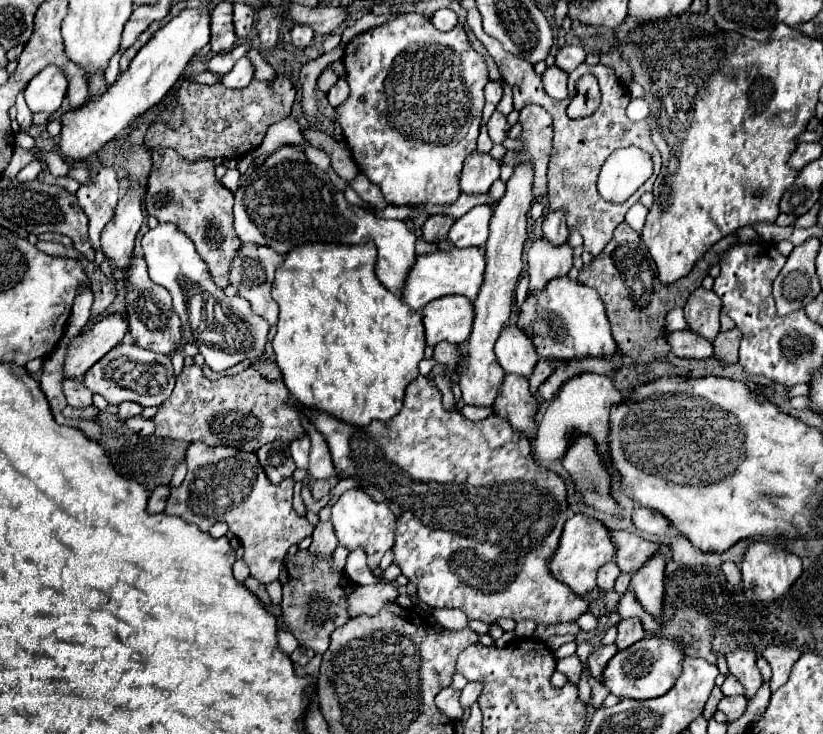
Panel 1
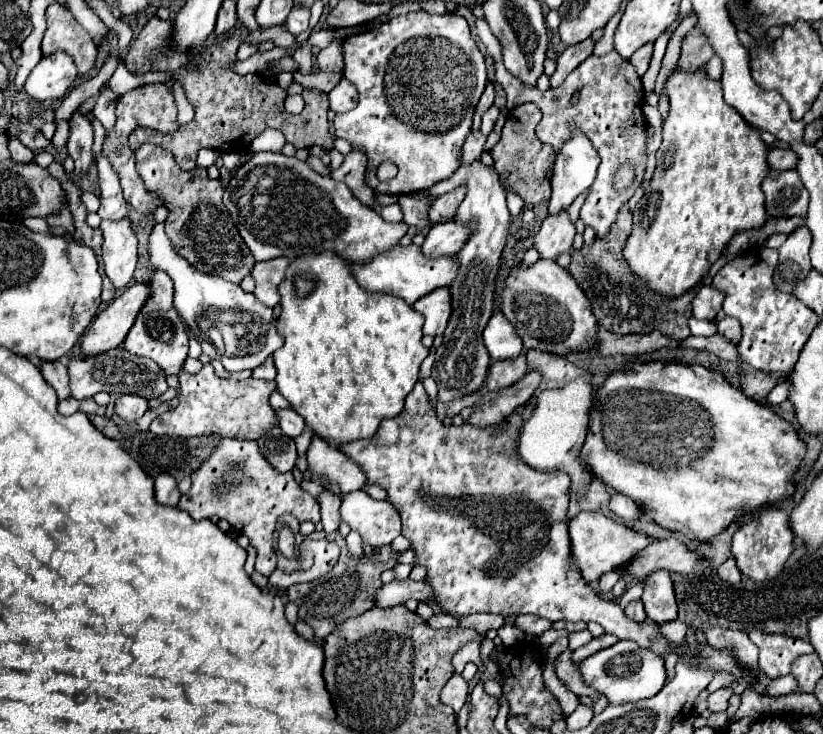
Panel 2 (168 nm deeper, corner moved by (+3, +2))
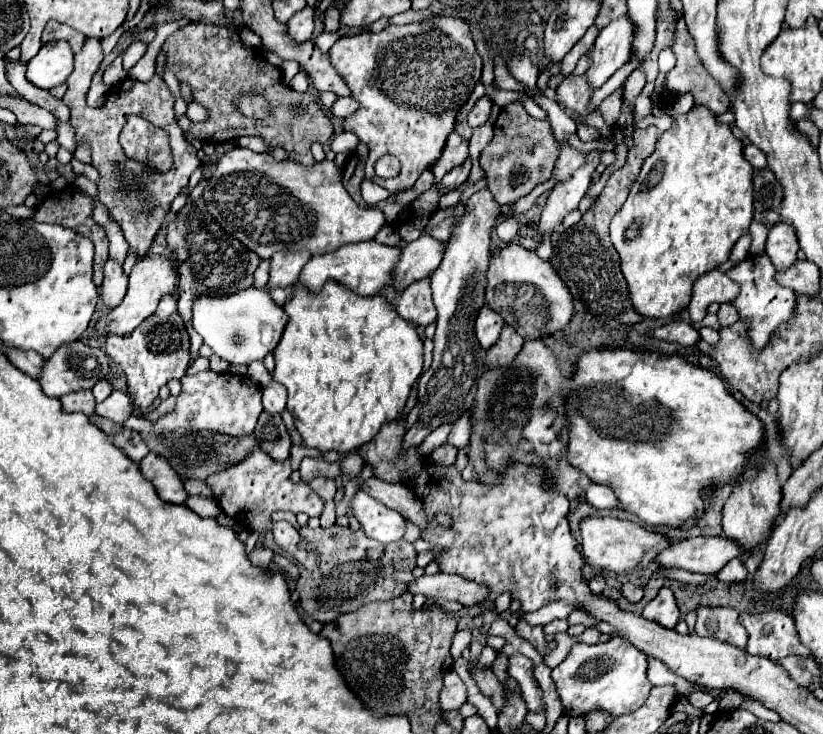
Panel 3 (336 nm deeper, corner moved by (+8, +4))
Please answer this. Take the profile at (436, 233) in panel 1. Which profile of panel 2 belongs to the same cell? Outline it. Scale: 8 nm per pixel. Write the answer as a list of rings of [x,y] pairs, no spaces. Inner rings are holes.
[[[458,186],[456,190],[438,196],[438,198],[434,200],[434,204],[430,206],[430,212],[428,212],[432,224],[440,224],[440,222],[454,220],[454,210],[456,210],[458,204],[464,200],[464,194],[466,194],[466,188],[464,188],[464,186]]]

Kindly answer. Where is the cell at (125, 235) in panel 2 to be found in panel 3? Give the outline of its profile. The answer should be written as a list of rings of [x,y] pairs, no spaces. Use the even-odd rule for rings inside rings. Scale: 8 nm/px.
[[[111,256],[105,262],[105,278],[101,284],[101,296],[103,296],[103,304],[107,308],[113,308],[117,304],[121,304],[125,292],[127,292],[127,276],[123,272],[123,264],[113,260]]]

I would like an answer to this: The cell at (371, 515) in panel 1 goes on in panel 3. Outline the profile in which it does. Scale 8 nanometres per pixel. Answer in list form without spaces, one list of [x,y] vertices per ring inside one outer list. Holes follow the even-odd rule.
[[[357,492],[351,500],[351,510],[363,532],[377,542],[395,542],[405,532],[405,520],[399,512],[385,508],[379,500],[373,500],[365,492]]]

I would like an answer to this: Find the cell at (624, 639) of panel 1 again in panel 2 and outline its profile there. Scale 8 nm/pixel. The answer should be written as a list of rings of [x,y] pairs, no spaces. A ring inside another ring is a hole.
[[[634,600],[634,602],[630,602],[628,606],[626,606],[626,610],[624,610],[630,618],[634,618],[634,620],[644,620],[646,618],[646,612],[644,612],[644,604],[642,604],[642,600]]]

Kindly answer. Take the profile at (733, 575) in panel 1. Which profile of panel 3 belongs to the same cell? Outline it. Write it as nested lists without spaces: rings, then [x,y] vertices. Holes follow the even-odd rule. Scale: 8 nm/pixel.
[[[733,558],[725,564],[725,568],[721,568],[721,572],[717,572],[717,580],[721,582],[741,582],[747,578],[747,570],[743,566],[741,558]]]

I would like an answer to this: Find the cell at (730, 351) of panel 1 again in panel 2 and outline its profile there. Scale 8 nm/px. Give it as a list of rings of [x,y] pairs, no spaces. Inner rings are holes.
[[[726,316],[718,322],[718,332],[726,338],[730,338],[732,342],[738,342],[740,336],[742,336],[742,328],[740,328],[740,322],[732,316]]]

